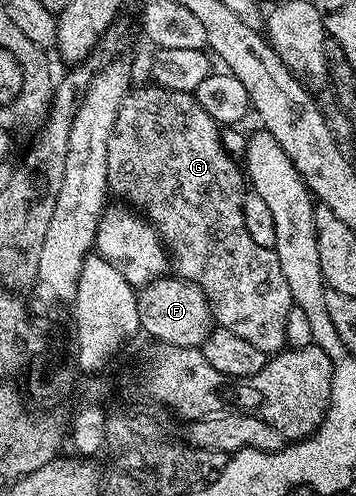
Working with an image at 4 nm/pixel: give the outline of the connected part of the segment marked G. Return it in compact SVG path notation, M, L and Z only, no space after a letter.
M146 85L141 87L140 90L135 88L127 93L123 97L121 108L117 112L117 120L113 124L113 132L109 136L109 152L107 153L108 191L114 197L115 194L119 197L116 199L130 204L151 223L151 227L159 233L159 238L163 241L163 248L167 252L170 269L184 282L192 282L194 286L201 290L211 306L211 317L218 325L225 327L229 332L234 332L237 336L242 336L244 340L249 340L249 344L254 344L257 348L261 348L261 352L274 356L287 346L285 319L289 316L289 308L293 305L291 293L289 292L289 283L285 281L285 276L281 272L281 262L277 260L274 249L261 248L261 244L257 244L257 240L251 238L251 233L245 224L243 216L245 178L241 173L240 167L239 170L235 167L236 159L228 154L227 149L223 146L221 126L209 116L208 112L205 112L205 109L201 108L194 93L186 94L176 90L167 90L164 86Z

